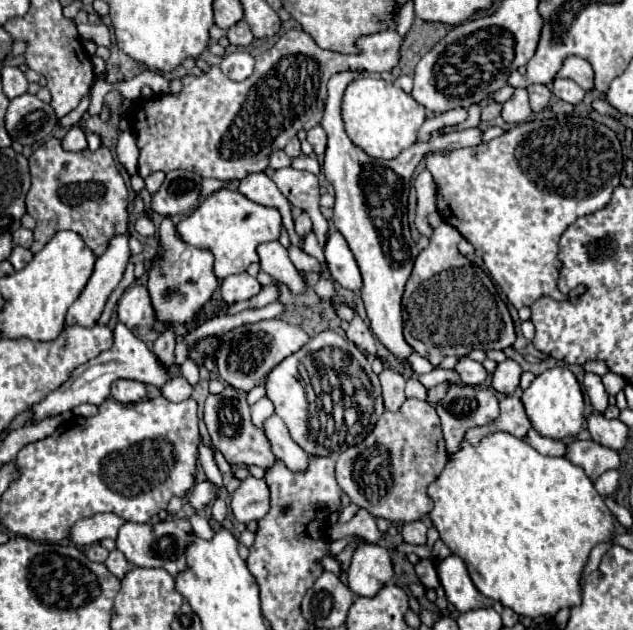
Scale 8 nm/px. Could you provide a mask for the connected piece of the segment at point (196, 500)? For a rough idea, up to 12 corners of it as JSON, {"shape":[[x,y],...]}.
{"shape":[[197,475],[189,503],[201,511],[217,497],[215,485]]}

